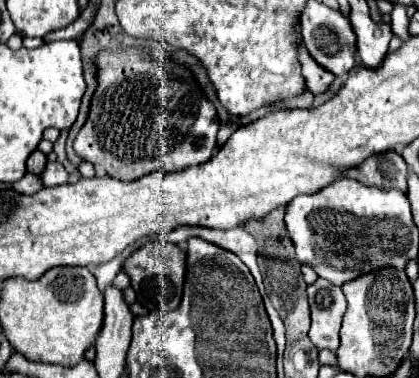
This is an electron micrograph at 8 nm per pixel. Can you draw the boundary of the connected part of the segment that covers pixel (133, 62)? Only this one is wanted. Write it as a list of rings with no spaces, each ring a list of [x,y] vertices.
[[[123,47],[117,51],[101,51],[95,59],[97,89],[89,105],[89,117],[77,133],[73,149],[95,167],[103,167],[113,179],[135,181],[151,171],[179,171],[191,165],[201,165],[211,159],[219,131],[219,117],[215,105],[205,97],[203,89],[193,77],[191,67],[181,63],[159,63],[147,47]]]

